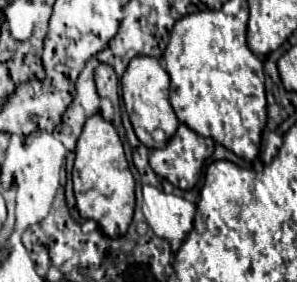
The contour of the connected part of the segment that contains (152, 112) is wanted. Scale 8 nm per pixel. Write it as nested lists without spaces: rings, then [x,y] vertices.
[[[139,55],[139,57],[131,59],[131,63],[121,79],[121,95],[123,95],[125,109],[129,113],[131,125],[135,129],[135,135],[139,137],[139,141],[149,149],[155,147],[155,141],[151,137],[151,133],[155,129],[163,129],[165,135],[171,137],[179,127],[177,115],[169,103],[169,83],[171,83],[169,75],[163,69],[161,61],[157,57],[147,57],[147,55]]]

